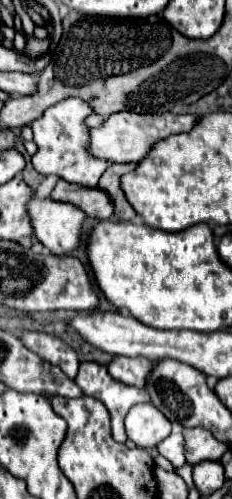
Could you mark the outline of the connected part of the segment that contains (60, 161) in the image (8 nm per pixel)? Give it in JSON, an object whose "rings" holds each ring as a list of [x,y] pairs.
{"rings":[[[68,97],[54,107],[48,107],[44,115],[32,121],[34,143],[38,145],[36,155],[32,157],[32,165],[40,175],[58,175],[68,183],[78,183],[84,187],[96,187],[98,179],[108,167],[108,161],[94,157],[88,153],[88,137],[90,129],[84,123],[86,117],[92,113],[90,105],[78,97]]]}

